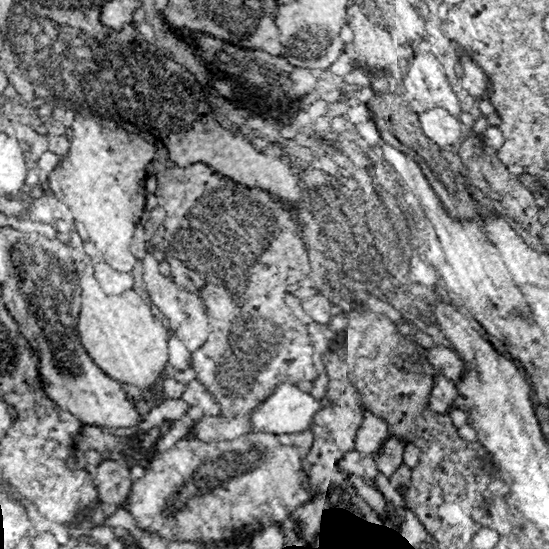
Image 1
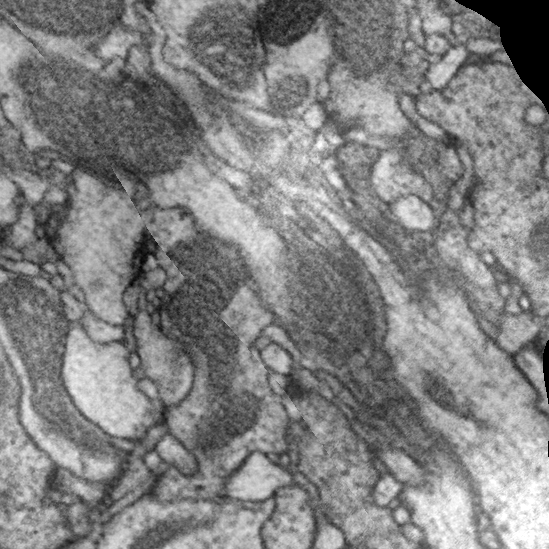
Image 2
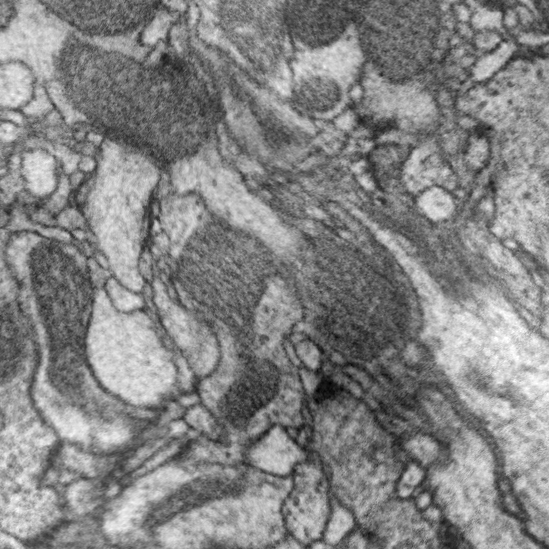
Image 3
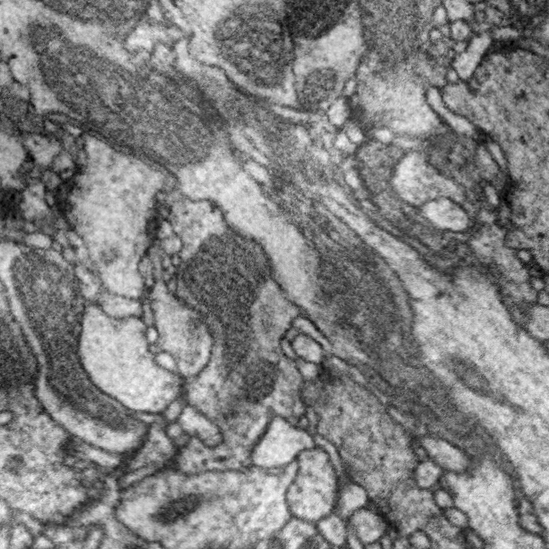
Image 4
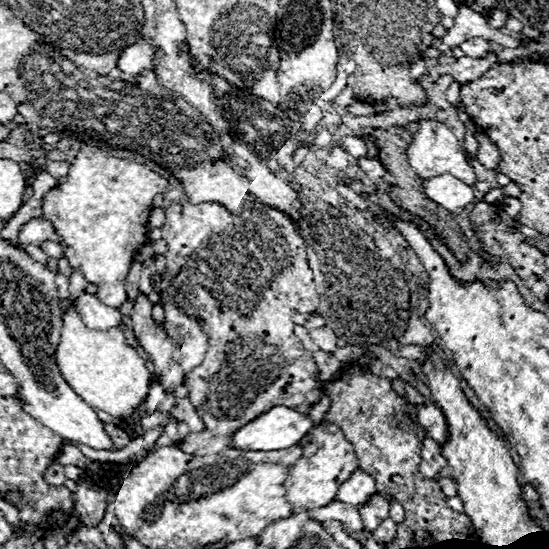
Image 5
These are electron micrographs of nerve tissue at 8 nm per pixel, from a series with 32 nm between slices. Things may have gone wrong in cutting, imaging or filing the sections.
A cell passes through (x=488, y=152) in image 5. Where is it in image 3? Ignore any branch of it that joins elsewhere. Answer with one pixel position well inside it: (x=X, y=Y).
(x=476, y=154)

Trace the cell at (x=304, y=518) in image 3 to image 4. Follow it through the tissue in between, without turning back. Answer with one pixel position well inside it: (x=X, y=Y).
(x=312, y=494)

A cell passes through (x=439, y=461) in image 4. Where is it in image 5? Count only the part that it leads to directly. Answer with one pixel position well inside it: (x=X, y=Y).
(x=431, y=418)

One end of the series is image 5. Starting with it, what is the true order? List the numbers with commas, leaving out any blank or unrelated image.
5, 1, 3, 2, 4

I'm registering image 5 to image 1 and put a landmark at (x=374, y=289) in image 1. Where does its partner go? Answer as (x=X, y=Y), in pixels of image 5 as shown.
(x=375, y=352)

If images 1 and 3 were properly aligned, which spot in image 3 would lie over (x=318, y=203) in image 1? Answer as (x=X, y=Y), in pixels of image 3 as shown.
(x=309, y=251)

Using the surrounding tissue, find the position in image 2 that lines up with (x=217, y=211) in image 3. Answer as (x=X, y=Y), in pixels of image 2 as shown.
(x=207, y=220)

